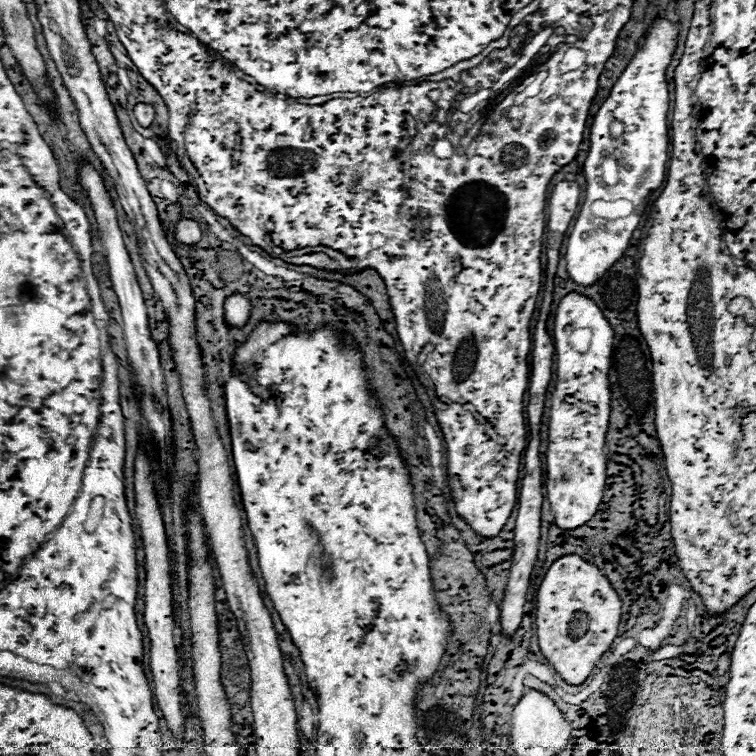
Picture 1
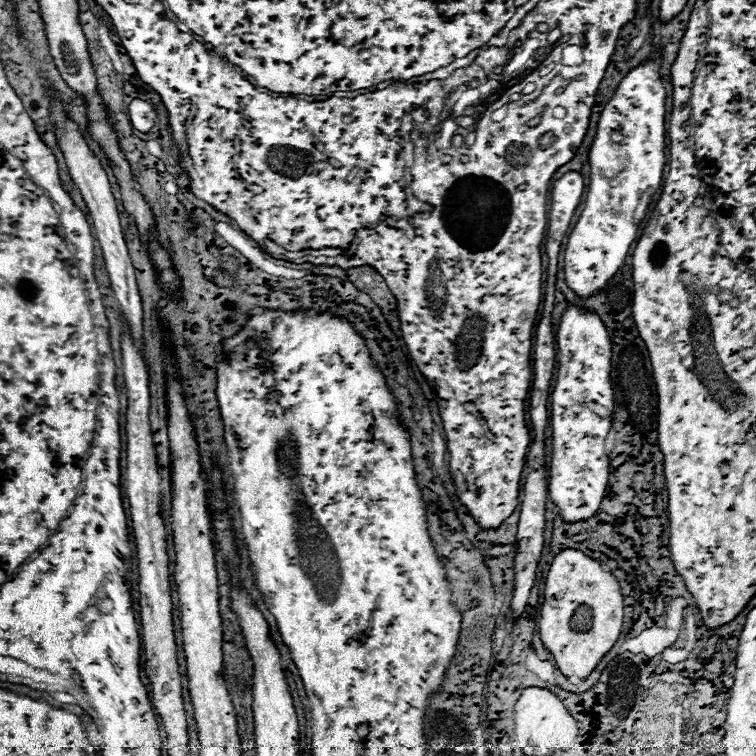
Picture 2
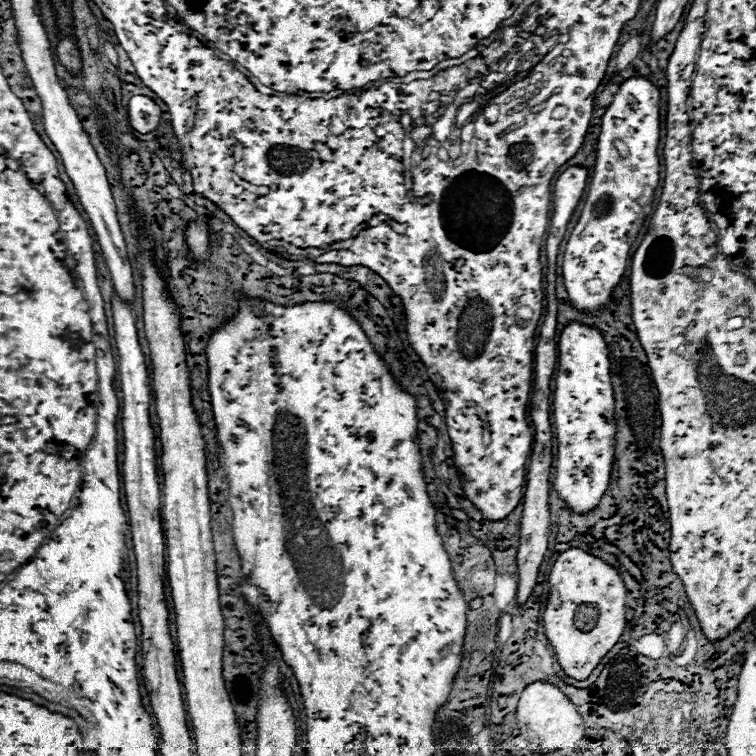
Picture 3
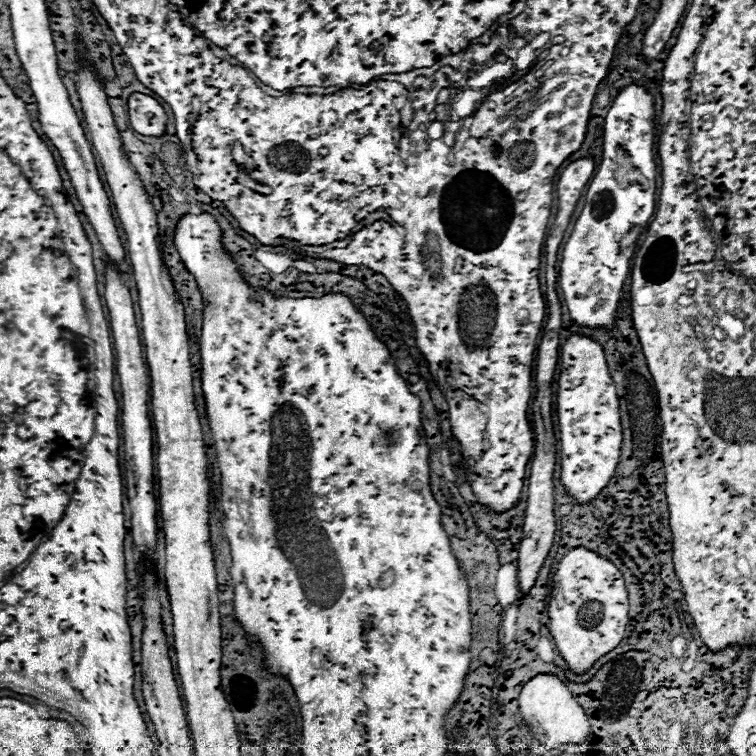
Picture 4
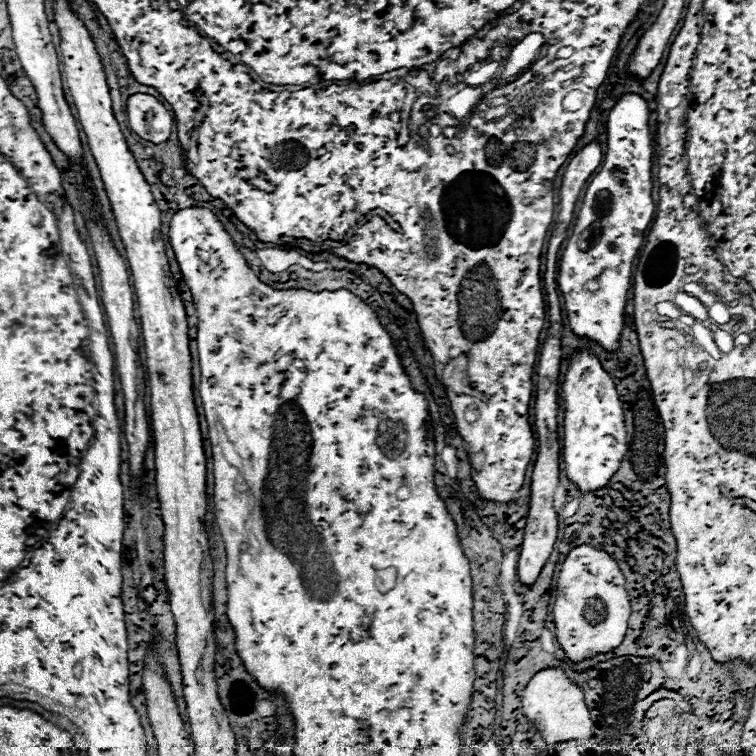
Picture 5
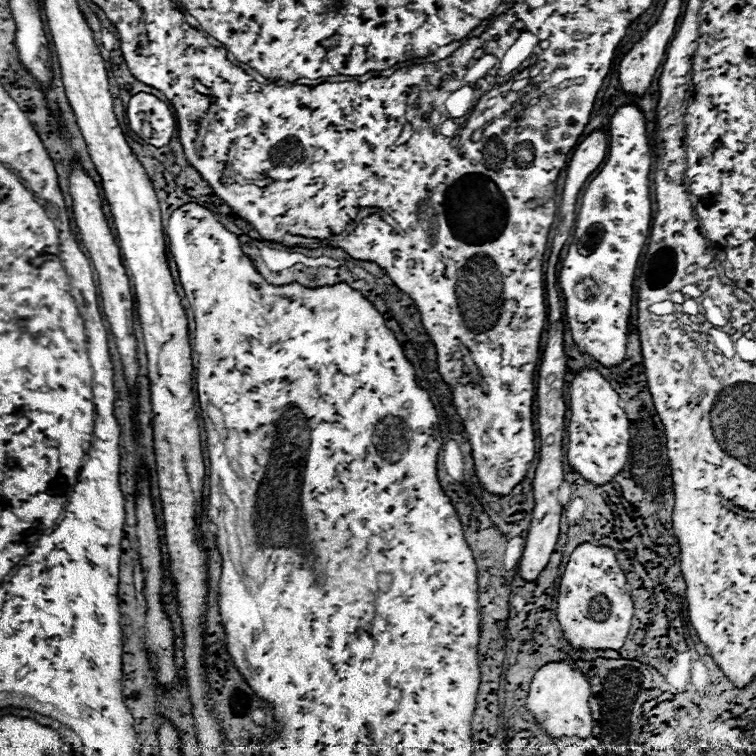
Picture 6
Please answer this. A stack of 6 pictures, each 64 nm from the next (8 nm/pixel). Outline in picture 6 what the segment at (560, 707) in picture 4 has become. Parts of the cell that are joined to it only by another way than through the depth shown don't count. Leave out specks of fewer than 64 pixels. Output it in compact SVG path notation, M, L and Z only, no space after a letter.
M550 662L534 674L526 696L526 708L550 738L590 738L592 716L588 708L588 698L590 684L582 672L572 670L572 666L566 662Z

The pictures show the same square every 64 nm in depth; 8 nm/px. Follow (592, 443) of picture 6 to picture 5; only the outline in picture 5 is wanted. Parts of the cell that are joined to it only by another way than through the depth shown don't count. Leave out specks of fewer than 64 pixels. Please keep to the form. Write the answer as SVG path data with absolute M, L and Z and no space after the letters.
M586 348L576 350L568 358L568 368L564 374L562 390L562 408L564 408L564 442L562 442L562 462L566 478L584 494L604 488L610 478L620 468L622 456L626 454L626 428L624 414L618 400L618 392L610 374L602 368L600 358Z

